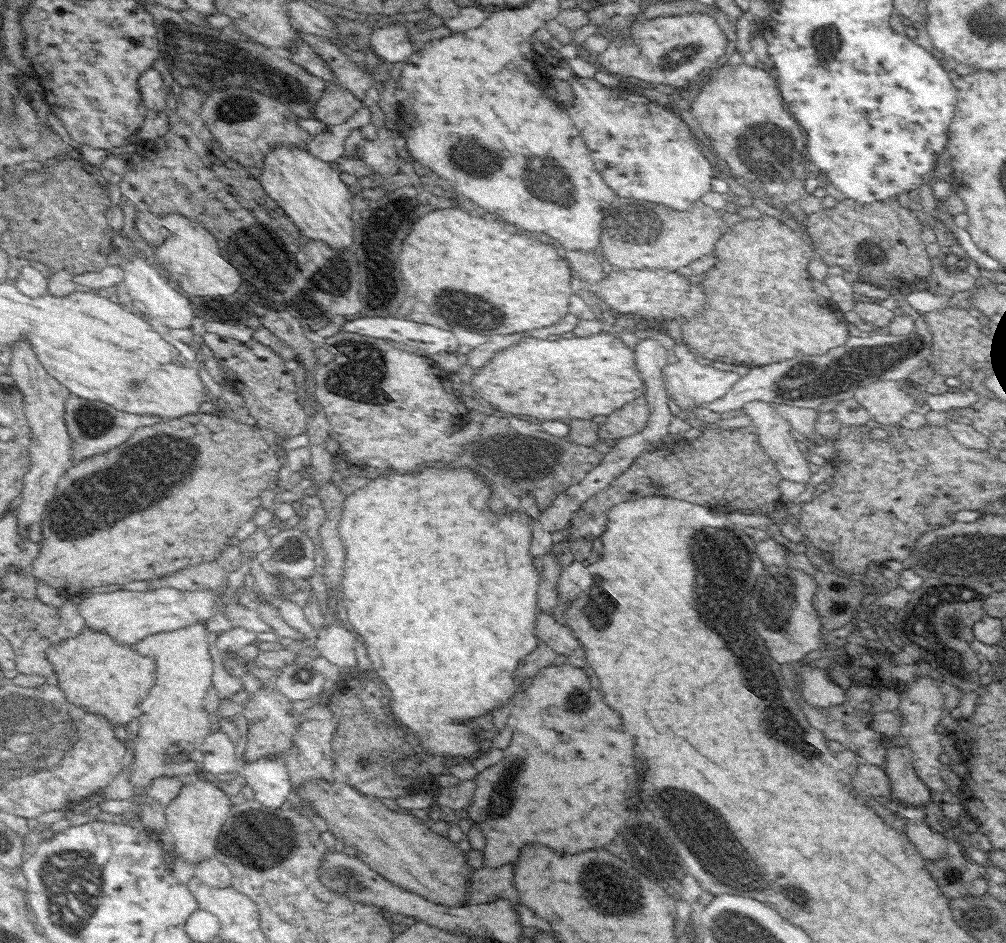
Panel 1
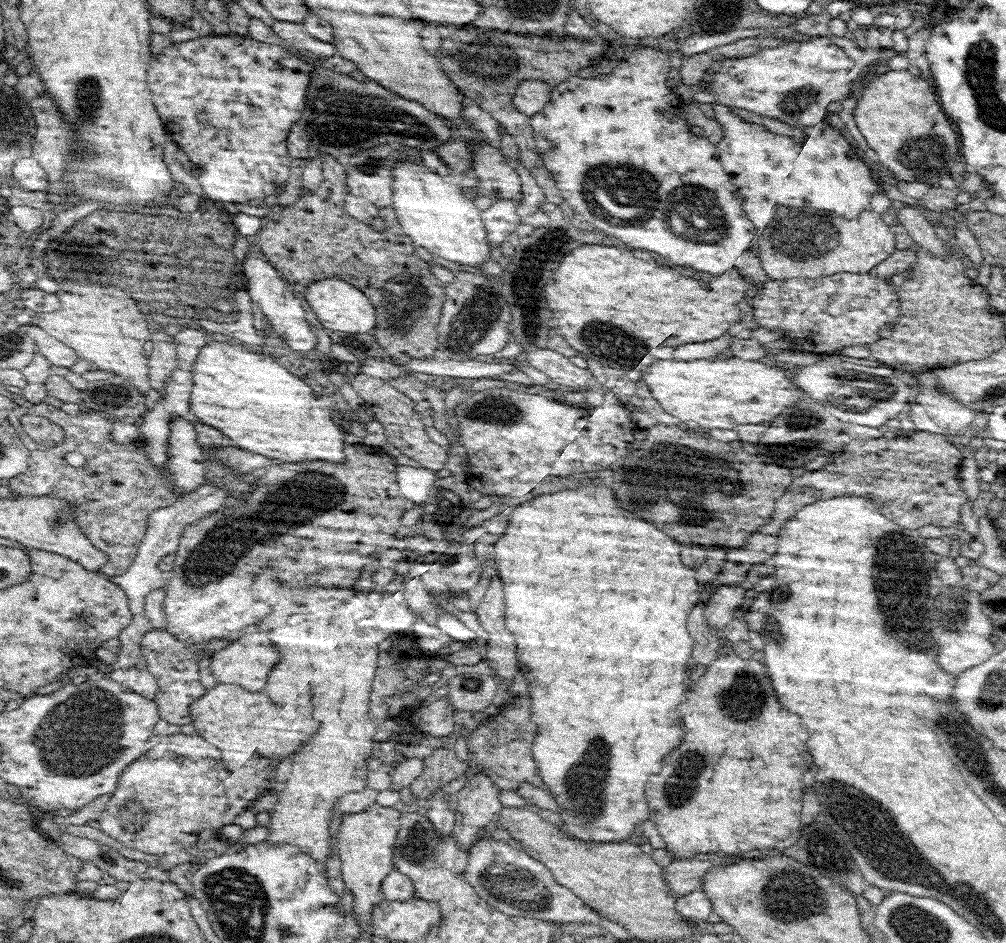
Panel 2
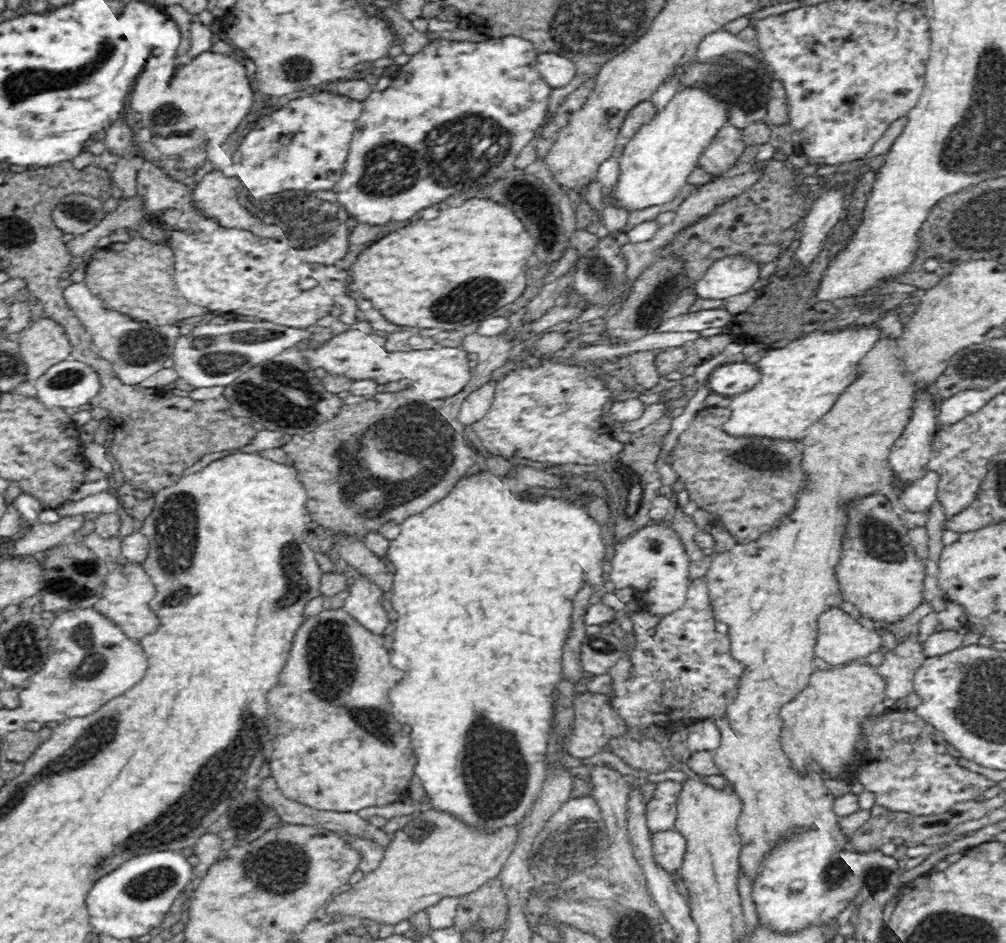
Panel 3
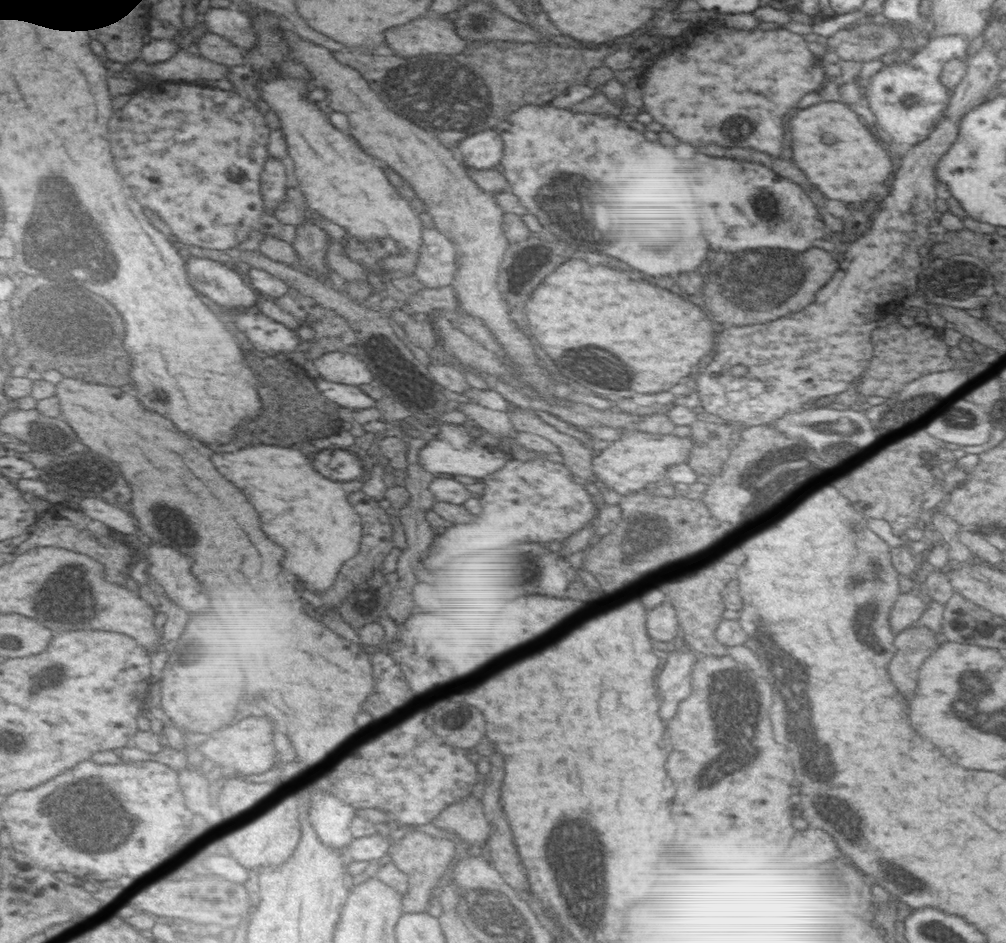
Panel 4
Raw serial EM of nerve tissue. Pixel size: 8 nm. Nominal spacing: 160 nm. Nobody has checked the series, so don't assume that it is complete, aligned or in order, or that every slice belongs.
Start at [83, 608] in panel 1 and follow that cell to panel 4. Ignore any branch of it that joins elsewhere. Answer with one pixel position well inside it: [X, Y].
[249, 747]

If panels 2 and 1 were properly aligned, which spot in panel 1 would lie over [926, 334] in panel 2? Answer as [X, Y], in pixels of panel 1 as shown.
[756, 325]

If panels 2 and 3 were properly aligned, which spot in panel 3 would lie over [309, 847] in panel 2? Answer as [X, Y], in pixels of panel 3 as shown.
[770, 810]

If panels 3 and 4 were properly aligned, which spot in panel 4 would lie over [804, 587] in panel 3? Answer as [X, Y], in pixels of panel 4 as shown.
[283, 686]

